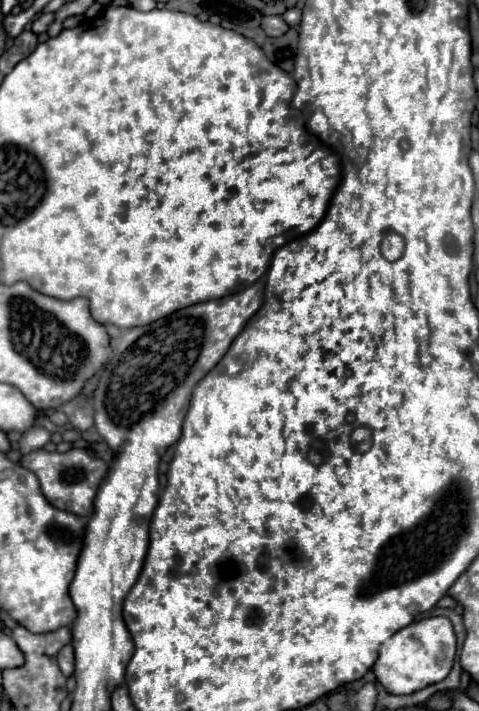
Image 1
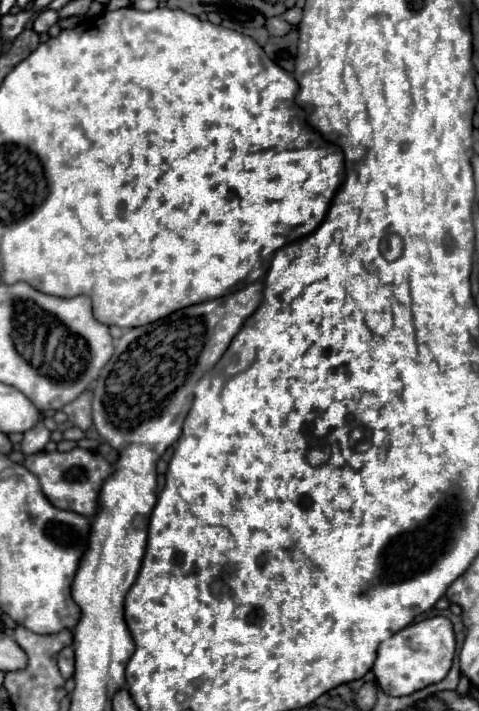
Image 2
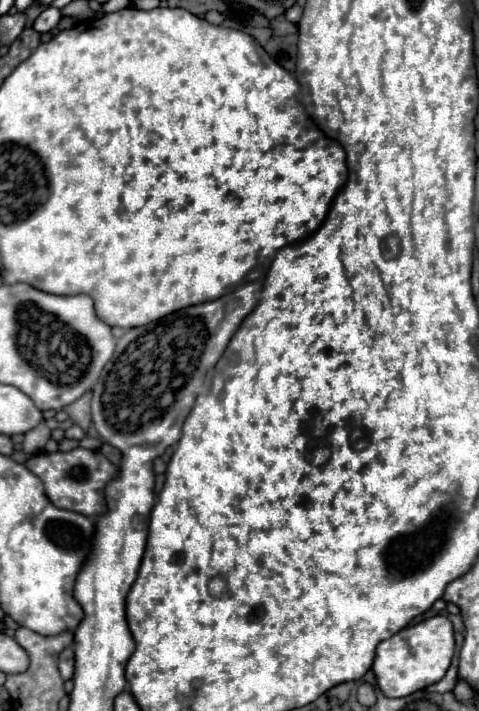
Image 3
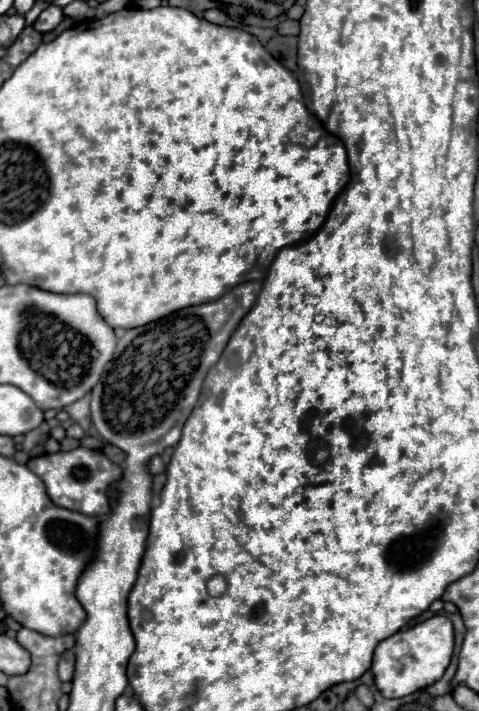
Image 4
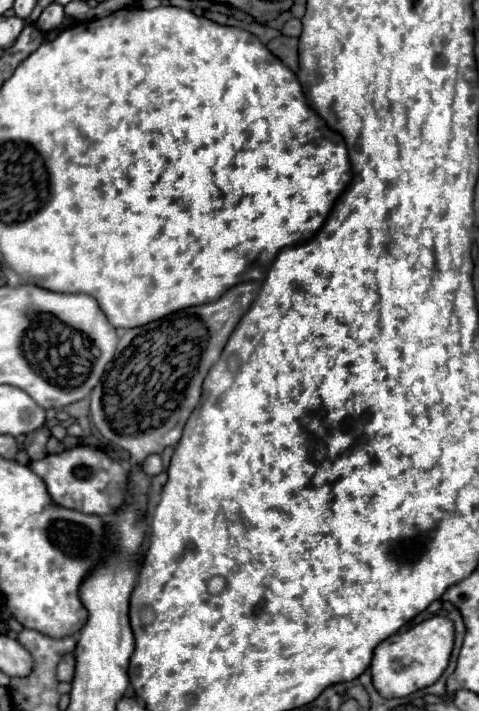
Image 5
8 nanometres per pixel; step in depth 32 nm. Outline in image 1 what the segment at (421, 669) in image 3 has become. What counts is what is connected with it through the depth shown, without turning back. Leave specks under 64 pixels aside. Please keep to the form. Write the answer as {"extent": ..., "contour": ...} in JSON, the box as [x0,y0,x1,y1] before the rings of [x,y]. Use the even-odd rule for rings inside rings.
{"extent":[372,616,456,694],"contour":[[[430,616],[408,624],[398,630],[390,640],[380,646],[380,656],[372,668],[378,682],[390,694],[412,694],[430,684],[442,682],[454,664],[456,634],[452,622],[446,616]]]}

